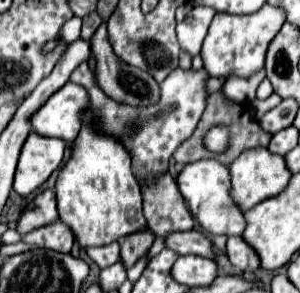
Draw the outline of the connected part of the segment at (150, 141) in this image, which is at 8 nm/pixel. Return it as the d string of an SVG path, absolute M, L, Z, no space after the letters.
M81 63L81 67L77 67L71 73L71 81L73 81L73 77L79 77L81 85L87 89L89 101L91 101L91 111L97 117L97 123L99 123L101 131L107 131L109 135L115 135L119 141L123 141L123 145L127 145L127 149L131 149L133 161L135 161L133 171L135 171L137 177L145 175L147 179L153 179L169 167L169 159L171 159L173 151L187 137L191 137L191 133L195 131L195 127L199 123L199 117L201 117L201 113L205 111L205 105L207 105L209 73L205 69L199 69L199 71L175 69L161 83L161 101L153 107L129 107L129 105L119 105L117 101L111 101L97 87L95 75L89 69L87 63Z

